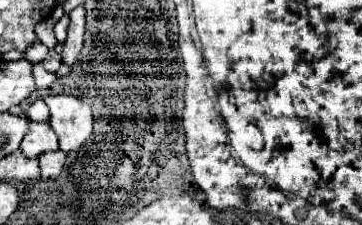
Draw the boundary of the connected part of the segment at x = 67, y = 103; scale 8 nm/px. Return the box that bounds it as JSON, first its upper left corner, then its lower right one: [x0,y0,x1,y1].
[44,96,92,152]

